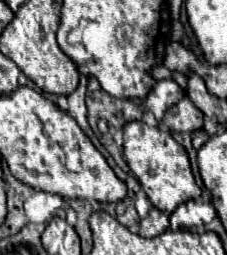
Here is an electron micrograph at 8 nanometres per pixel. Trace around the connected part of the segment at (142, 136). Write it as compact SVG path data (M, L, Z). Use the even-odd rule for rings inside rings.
M132 121L124 127L124 161L140 181L140 187L152 201L152 205L164 213L172 213L180 203L198 199L200 187L194 181L186 149L172 139L170 133L150 127L140 121Z

